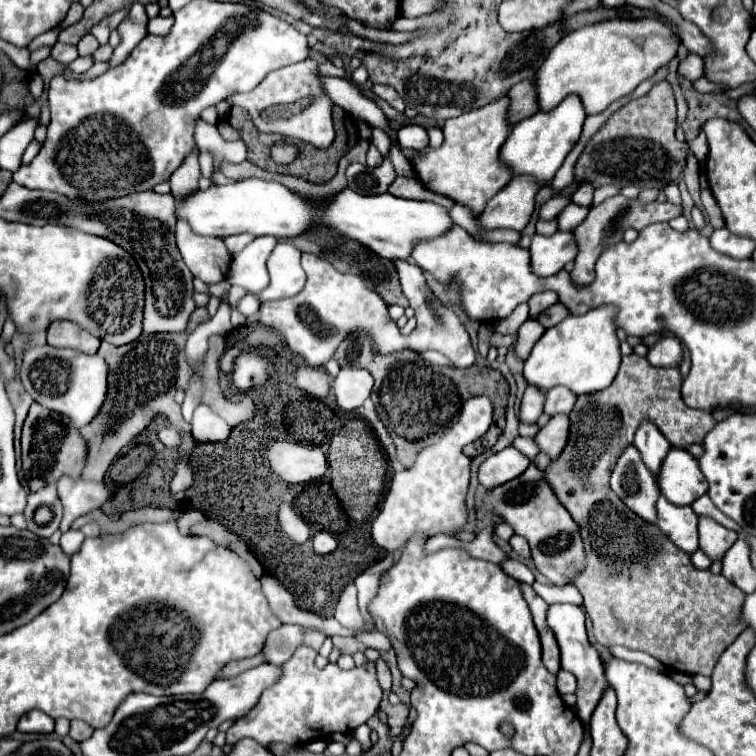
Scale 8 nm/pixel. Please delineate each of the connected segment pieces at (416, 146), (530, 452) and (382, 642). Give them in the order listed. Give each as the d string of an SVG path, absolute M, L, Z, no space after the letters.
M404 126L398 130L398 142L404 148L412 148L412 150L422 150L428 146L428 132L422 126Z
M516 438L516 442L514 442L514 448L518 448L522 454L526 454L530 460L534 460L536 458L536 454L540 452L540 448L538 448L538 444L534 442L534 438Z
M375 630L374 632L362 633L356 638L367 648L376 649L380 652L388 651L392 648L391 642L385 634Z

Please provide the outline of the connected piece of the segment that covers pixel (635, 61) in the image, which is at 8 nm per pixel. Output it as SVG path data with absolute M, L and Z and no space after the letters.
M614 18L578 28L550 50L546 62L536 72L540 110L548 112L566 96L580 94L586 112L598 114L614 100L634 92L640 82L652 78L656 70L676 56L678 46L680 38L672 26L658 18Z

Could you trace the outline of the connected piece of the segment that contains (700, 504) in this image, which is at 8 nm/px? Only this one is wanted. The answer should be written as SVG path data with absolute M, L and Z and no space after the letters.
M704 494L702 498L698 498L694 504L692 504L692 508L694 508L694 512L698 514L698 516L708 516L708 518L712 518L712 520L716 520L718 524L722 524L724 528L730 528L730 530L734 530L734 532L742 532L742 528L734 522L734 520L730 520L726 514L722 514L716 506L714 506L714 502L708 498L708 494Z

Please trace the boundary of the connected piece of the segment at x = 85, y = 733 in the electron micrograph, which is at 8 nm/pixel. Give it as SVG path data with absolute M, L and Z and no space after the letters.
M72 720L72 722L70 722L70 738L76 740L76 742L88 740L88 738L92 736L92 732L94 732L94 730L92 730L86 722L82 722L82 720Z

